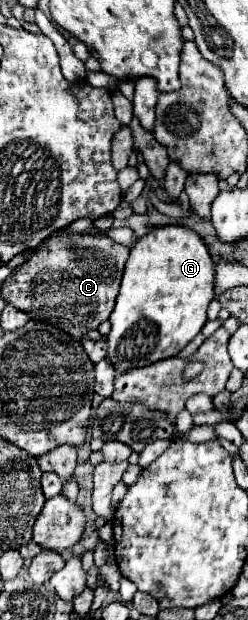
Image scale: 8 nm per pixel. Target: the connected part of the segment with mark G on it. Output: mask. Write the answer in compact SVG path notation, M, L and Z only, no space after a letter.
M179 224L153 226L145 236L141 236L131 248L131 256L125 264L117 304L109 318L111 332L107 336L107 344L109 344L107 360L115 366L117 374L177 356L199 334L199 330L207 322L207 306L215 298L213 278L215 278L213 258L201 236L191 228Z

